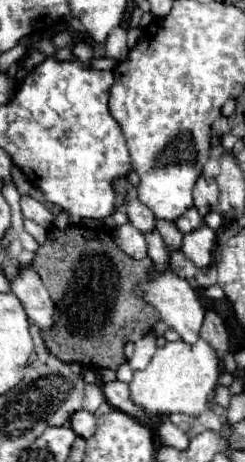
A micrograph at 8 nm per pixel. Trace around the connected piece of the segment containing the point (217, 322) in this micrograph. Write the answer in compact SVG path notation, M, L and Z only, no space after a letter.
M207 311L205 315L205 323L201 327L201 337L215 349L217 357L221 359L219 363L219 369L221 373L225 371L225 365L223 365L223 357L225 357L225 351L227 351L227 331L225 331L225 325L221 321L221 317L213 311Z

